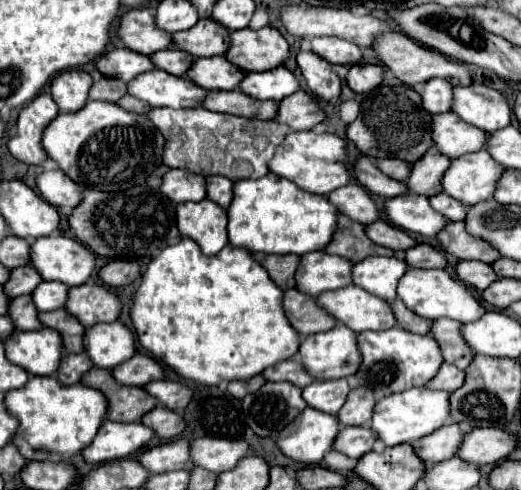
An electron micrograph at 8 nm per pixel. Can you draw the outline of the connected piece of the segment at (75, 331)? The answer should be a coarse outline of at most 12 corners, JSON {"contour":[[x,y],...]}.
{"contour":[[65,308],[41,312],[45,326],[63,336],[67,352],[79,354],[85,326]]}

